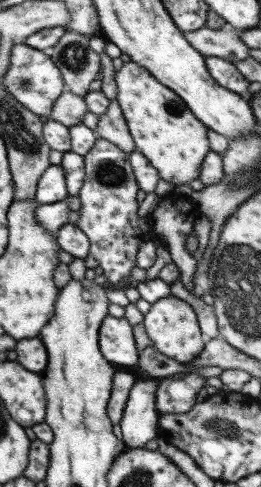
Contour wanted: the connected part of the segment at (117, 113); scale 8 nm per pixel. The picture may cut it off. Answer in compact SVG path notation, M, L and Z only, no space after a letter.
M117 99L110 101L108 109L99 116L96 135L116 144L123 152L132 153L136 150L134 138Z

